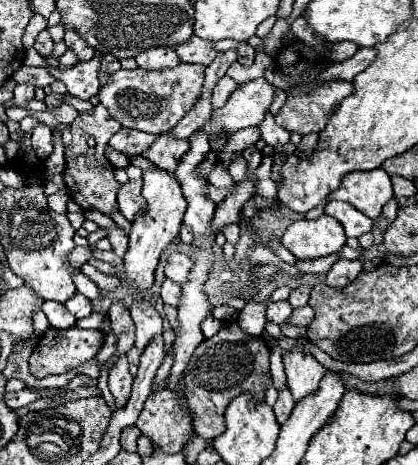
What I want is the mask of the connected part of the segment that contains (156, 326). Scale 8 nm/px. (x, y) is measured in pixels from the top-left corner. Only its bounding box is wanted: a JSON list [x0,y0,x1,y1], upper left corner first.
[130,299,162,351]

